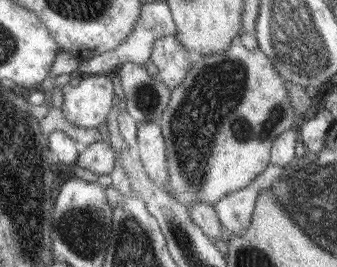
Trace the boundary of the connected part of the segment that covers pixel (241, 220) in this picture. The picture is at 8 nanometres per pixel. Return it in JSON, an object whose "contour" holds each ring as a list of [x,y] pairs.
{"contour":[[[270,161],[269,166],[256,176],[249,186],[241,191],[230,192],[218,200],[214,209],[218,214],[219,224],[225,226],[231,234],[245,232],[250,225],[258,194],[264,188],[269,188],[277,179],[290,173],[287,168],[275,166]]]}

